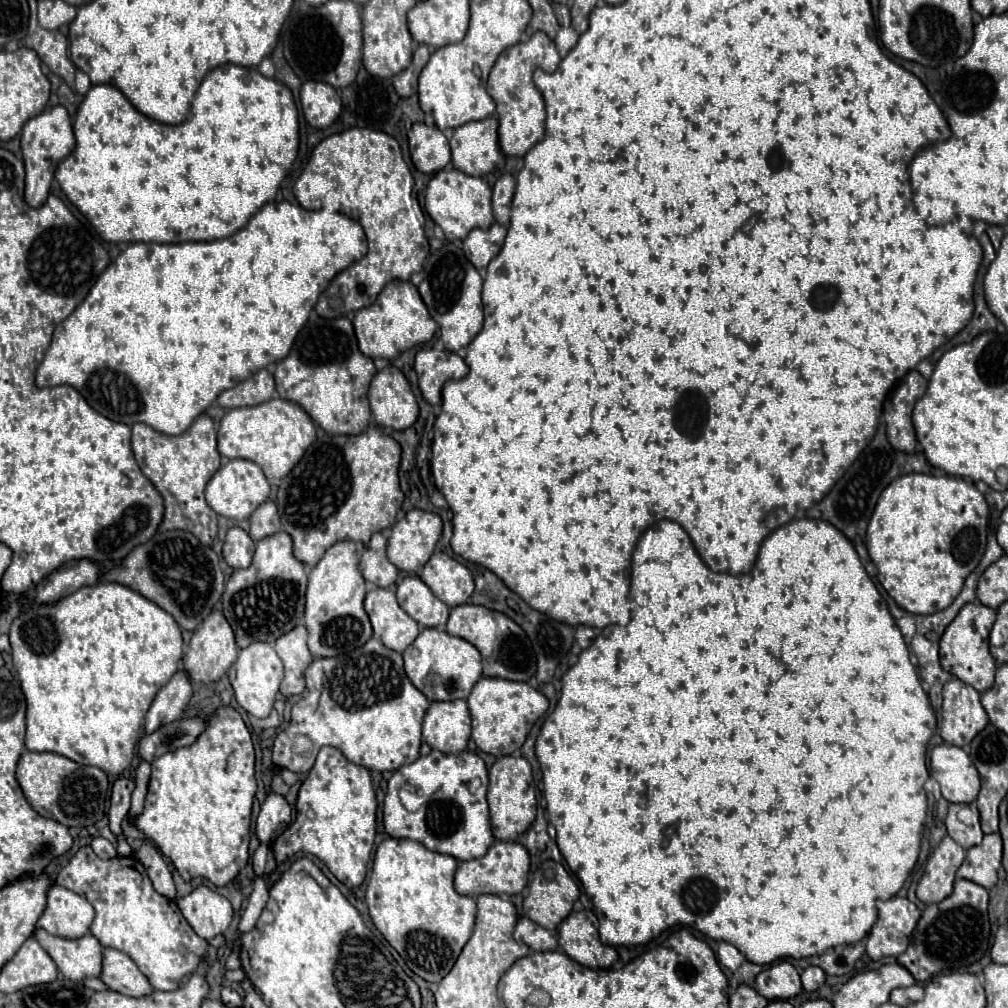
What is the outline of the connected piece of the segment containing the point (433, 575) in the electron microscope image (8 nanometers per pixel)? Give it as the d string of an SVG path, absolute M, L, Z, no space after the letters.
M435 552L429 558L421 572L421 580L449 608L469 602L473 594L473 576L469 568L443 552Z

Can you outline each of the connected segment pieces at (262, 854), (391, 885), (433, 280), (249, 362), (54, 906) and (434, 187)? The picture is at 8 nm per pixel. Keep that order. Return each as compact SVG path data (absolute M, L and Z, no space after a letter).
M261 843L252 856L252 866L256 876L262 876L265 872L269 848Z
M385 838L375 850L373 874L367 884L367 906L375 928L401 954L401 958L417 976L433 984L439 984L443 976L447 976L447 972L455 966L455 960L459 958L475 924L475 900L471 896L461 896L455 892L455 870L457 860L453 856L431 852L423 844L413 840Z
M445 244L441 250L433 252L423 266L423 282L419 284L419 294L429 308L433 320L441 326L441 340L447 350L457 352L465 348L483 328L483 304L481 290L483 278L475 270L475 266L465 258L463 250Z
M269 202L265 204L249 222L245 228L235 232L229 238L213 240L213 242L183 242L183 244L145 244L135 242L127 250L123 250L109 266L107 270L97 278L95 286L89 290L87 298L73 310L69 318L65 318L61 324L55 326L53 342L49 350L45 352L45 358L41 366L37 368L37 386L59 386L69 384L73 386L91 408L95 408L99 414L103 414L109 420L123 422L127 426L133 426L135 422L149 424L157 432L177 436L185 432L193 420L203 414L211 402L227 388L233 388L237 382L247 380L247 376L253 376L259 368L265 368L271 362L283 360L299 334L299 330L305 326L313 306L317 304L319 294L327 288L327 284L333 280L335 274L345 270L351 262L363 258L367 254L367 238L359 222L351 220L351 216L341 212L331 212L327 208L323 210L305 210L303 206L295 206L291 202Z
M53 884L47 894L47 908L37 922L37 928L59 938L81 938L89 932L93 918L95 910L83 896Z
M457 168L441 170L427 184L425 210L429 212L433 222L441 226L449 240L463 240L473 228L489 228L493 224L491 186L483 178L469 176Z

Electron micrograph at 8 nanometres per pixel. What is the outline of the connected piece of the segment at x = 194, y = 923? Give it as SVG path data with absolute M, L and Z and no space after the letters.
M199 886L189 896L181 898L177 906L195 934L205 940L225 934L233 918L231 902L207 886Z

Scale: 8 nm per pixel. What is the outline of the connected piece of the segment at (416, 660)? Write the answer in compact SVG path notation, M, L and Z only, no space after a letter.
M423 628L417 640L403 652L405 672L429 702L467 698L475 682L481 678L481 654L463 638L451 636L441 628Z

